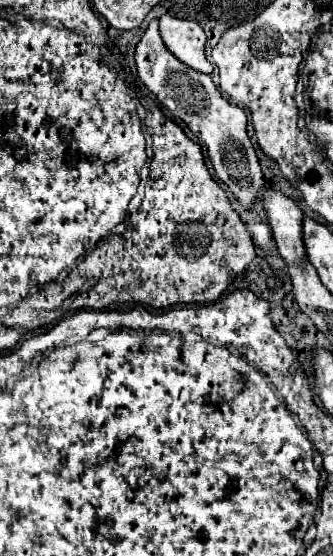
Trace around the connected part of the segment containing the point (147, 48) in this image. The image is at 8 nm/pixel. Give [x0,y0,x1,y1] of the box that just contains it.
[135,20,265,208]

